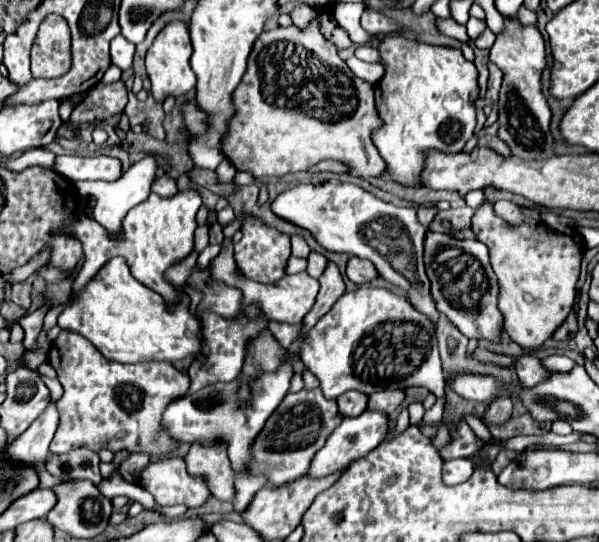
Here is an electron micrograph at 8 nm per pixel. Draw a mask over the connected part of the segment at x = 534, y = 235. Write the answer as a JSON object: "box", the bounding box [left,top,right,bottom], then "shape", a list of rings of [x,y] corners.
{"box":[471,202,583,388],"shape":[[[485,202],[475,212],[471,228],[477,240],[489,246],[491,266],[501,286],[499,306],[505,314],[505,332],[523,348],[521,356],[517,358],[517,376],[525,388],[535,388],[551,374],[535,356],[535,352],[555,334],[555,330],[567,320],[573,308],[583,242],[581,236],[575,230],[563,226],[559,216],[551,210],[523,208],[523,214],[527,216],[523,226],[507,228],[509,224],[495,216],[493,204]]]}

